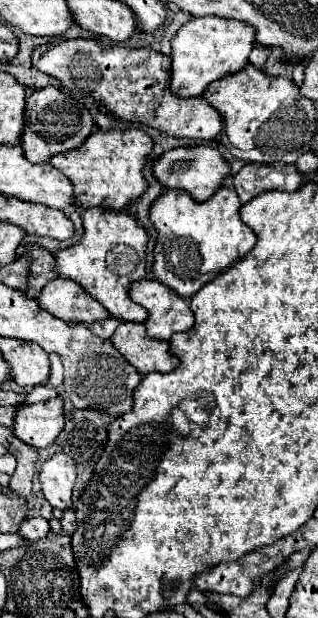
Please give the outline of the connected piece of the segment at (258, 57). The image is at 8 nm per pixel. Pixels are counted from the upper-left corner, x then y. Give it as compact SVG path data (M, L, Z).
M256 45L250 53L249 60L250 64L260 69L267 61L271 54L271 48L262 45Z

